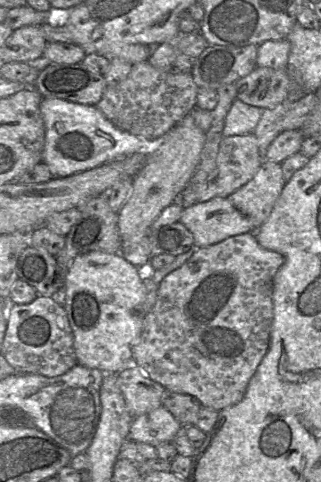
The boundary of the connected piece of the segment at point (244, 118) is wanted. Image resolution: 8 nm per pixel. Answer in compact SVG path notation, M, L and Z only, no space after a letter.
M235 99L225 119L223 136L253 133L263 112L262 108L247 105Z

